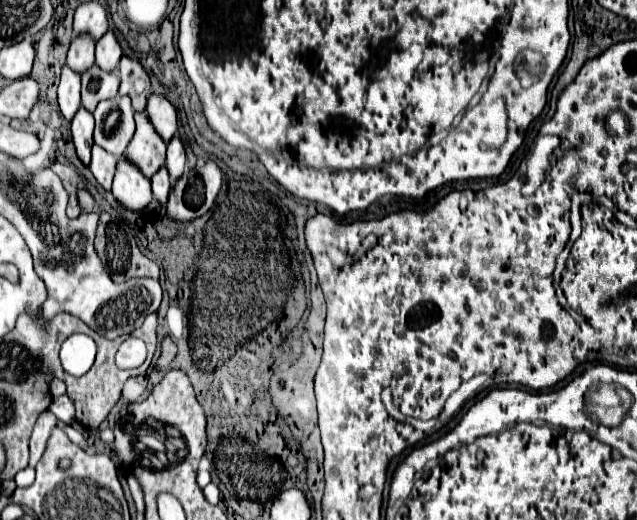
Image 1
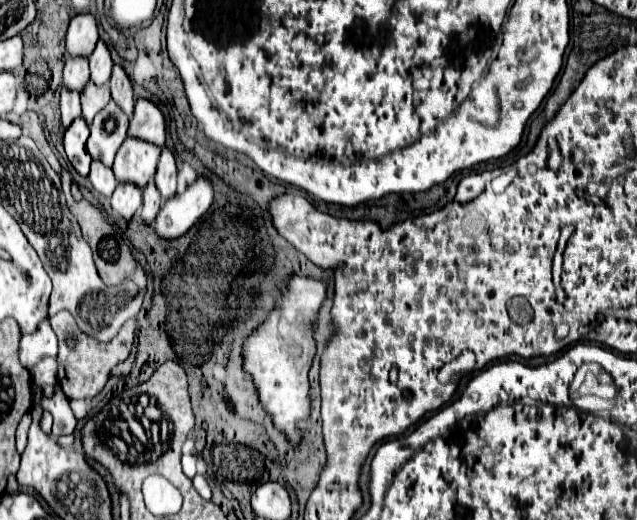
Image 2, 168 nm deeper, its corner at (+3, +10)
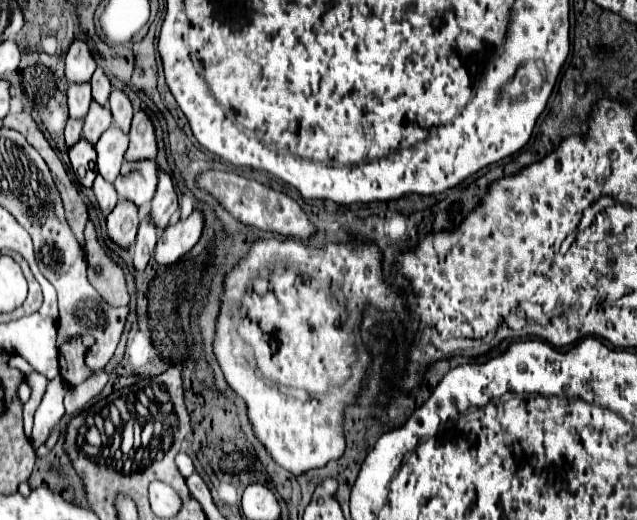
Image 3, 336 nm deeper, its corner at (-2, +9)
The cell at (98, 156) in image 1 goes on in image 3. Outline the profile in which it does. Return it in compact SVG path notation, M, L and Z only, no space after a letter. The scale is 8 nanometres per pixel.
M100 175L96 177L94 181L94 187L92 187L94 195L96 195L96 201L98 201L98 207L100 207L100 213L106 217L118 203L118 195L114 191L114 185L104 181Z

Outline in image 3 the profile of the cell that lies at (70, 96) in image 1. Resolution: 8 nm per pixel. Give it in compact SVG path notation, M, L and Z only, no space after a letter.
M68 119L64 135L66 135L66 147L76 145L82 137L82 119Z

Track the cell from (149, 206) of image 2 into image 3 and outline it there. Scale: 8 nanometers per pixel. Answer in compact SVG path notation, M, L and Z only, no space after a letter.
M146 215L142 221L140 221L140 227L138 227L138 235L136 235L136 245L134 245L134 255L132 255L132 265L136 271L144 271L152 253L154 253L154 247L156 247L156 225L150 223L150 217Z

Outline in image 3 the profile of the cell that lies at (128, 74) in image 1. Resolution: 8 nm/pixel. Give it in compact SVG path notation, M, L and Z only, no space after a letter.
M112 91L112 95L110 95L110 111L112 111L114 125L118 125L118 129L128 133L130 121L132 121L132 105L130 105L128 97L122 91Z

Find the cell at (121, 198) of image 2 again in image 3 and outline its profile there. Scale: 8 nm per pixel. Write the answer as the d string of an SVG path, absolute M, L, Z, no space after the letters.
M118 201L114 211L106 217L106 231L120 249L132 247L138 231L138 207L130 201Z

